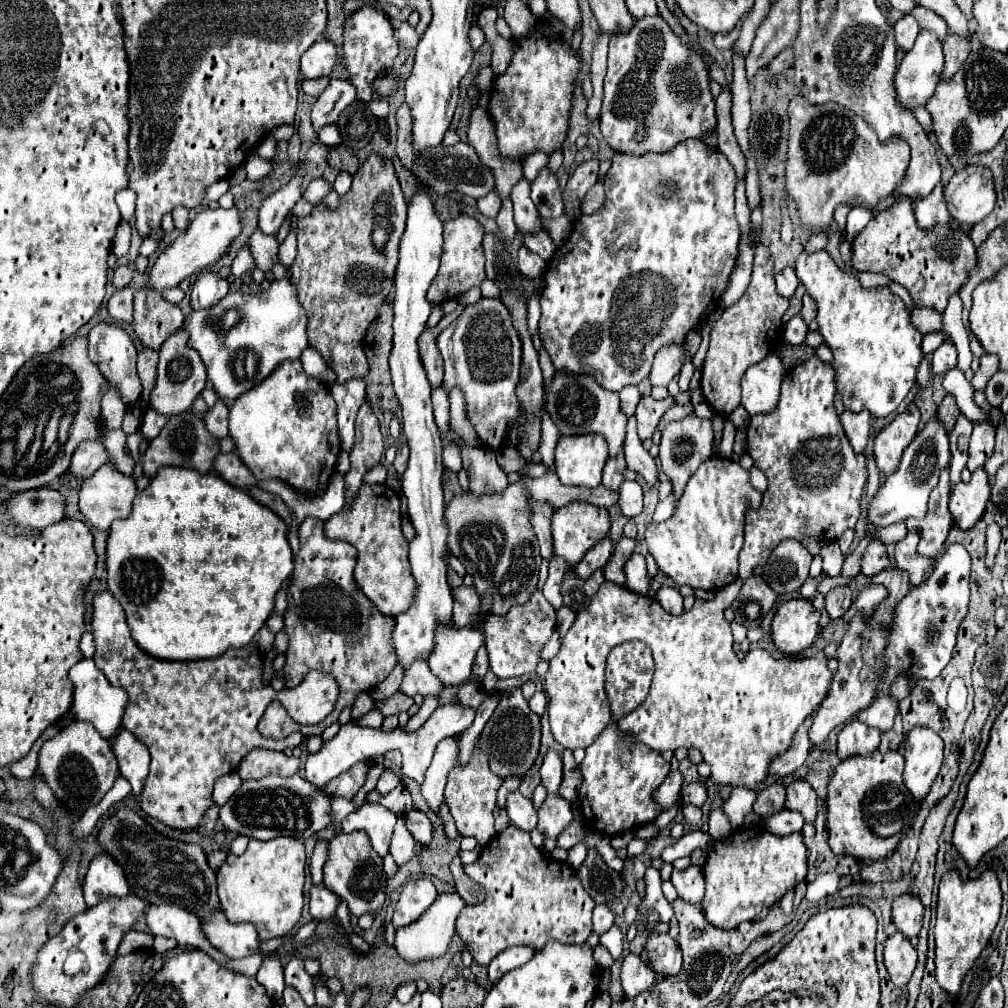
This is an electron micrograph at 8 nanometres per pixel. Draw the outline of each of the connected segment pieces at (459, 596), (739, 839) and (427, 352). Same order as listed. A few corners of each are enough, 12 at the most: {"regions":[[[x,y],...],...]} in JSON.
{"regions":[[[474,587],[454,589],[456,625],[476,621],[478,593]],[[738,827],[702,867],[702,911],[752,921],[806,873],[802,833]],[[456,309],[420,337],[420,357],[432,387],[442,383],[436,337],[464,309]]]}

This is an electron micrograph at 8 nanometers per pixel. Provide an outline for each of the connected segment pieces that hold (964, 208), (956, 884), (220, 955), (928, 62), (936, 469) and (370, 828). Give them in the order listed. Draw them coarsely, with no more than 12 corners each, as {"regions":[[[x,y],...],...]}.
{"regions":[[[966,165],[944,195],[956,221],[976,225],[996,205],[992,171]],[[946,871],[936,979],[956,995],[1000,919],[996,871]],[[146,903],[154,935],[180,947],[204,949],[220,964],[230,957],[200,933],[190,911],[170,903]],[[922,29],[894,79],[898,101],[924,105],[944,69],[942,41]],[[934,417],[866,507],[868,525],[922,517],[948,433]],[[366,803],[344,817],[344,833],[366,831],[376,853],[388,853],[396,815]]]}

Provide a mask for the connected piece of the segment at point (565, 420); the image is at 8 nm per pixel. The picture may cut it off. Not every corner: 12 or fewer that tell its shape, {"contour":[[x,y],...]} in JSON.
{"contour":[[554,371],[546,411],[562,435],[602,433],[610,455],[628,417],[588,373]]}

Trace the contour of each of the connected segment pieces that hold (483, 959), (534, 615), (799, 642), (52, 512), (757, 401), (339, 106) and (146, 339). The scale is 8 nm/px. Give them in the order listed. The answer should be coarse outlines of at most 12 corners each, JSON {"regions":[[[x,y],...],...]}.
{"regions":[[[504,829],[464,873],[486,889],[456,919],[480,965],[580,945],[596,903],[576,869]],[[536,589],[508,615],[484,621],[496,677],[532,673],[556,631]],[[808,599],[784,601],[772,619],[778,651],[796,655],[820,633]],[[48,487],[8,501],[18,525],[44,529],[66,517],[66,499]],[[776,353],[748,367],[742,405],[770,413],[780,397],[784,365]],[[332,79],[312,107],[314,131],[356,101],[348,79]],[[136,291],[132,327],[146,347],[176,329],[176,305]]]}

